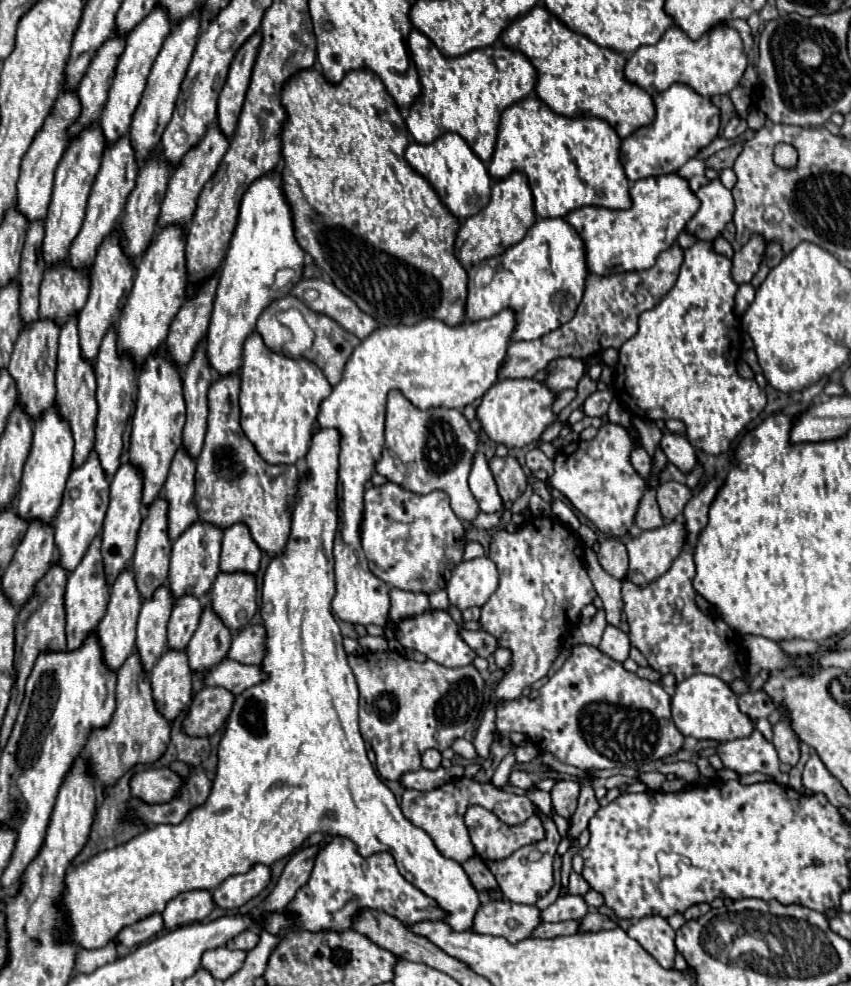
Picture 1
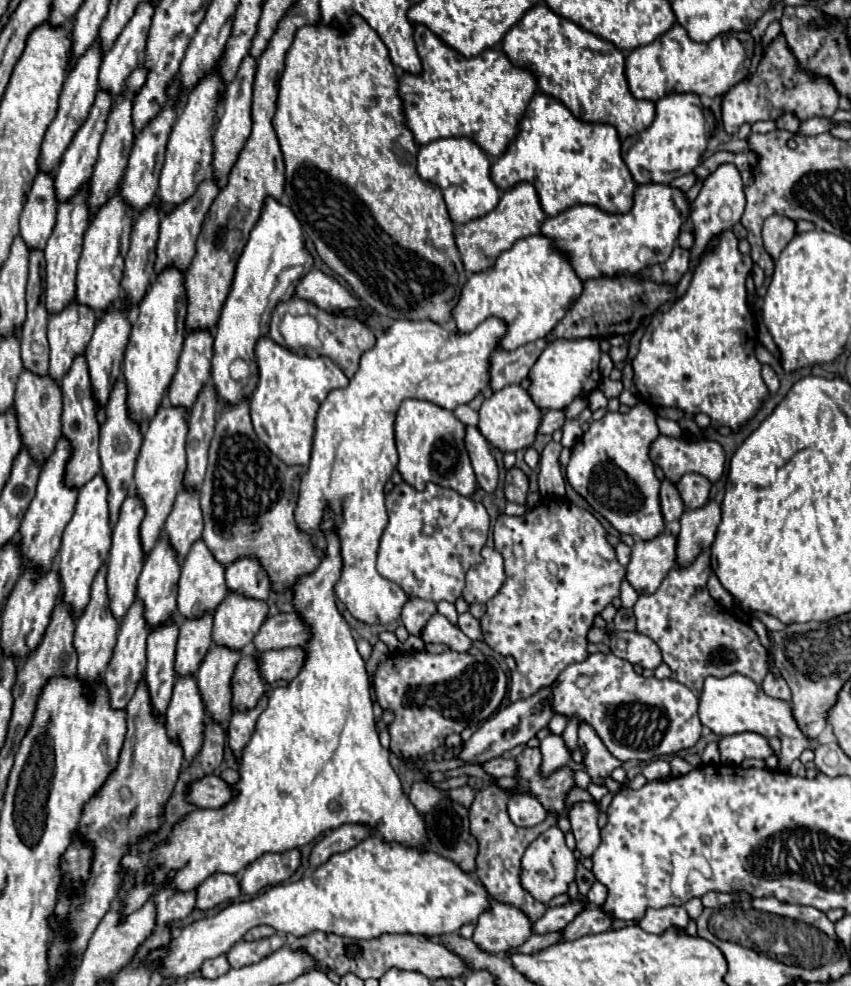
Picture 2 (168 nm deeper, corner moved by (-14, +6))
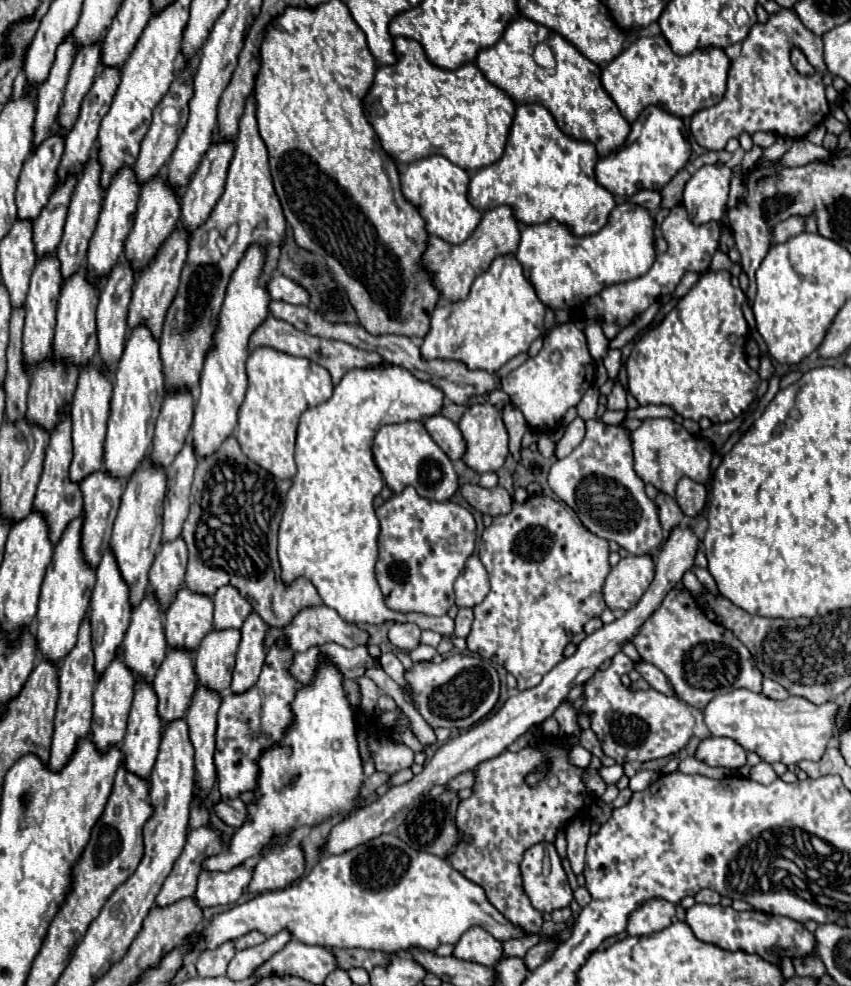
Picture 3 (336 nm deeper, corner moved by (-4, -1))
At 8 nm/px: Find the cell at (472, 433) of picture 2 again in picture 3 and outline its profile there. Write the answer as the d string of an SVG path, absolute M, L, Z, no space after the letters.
M441 414L425 418L423 424L425 424L425 430L429 432L429 436L433 436L433 440L437 442L437 446L439 446L451 460L459 460L459 458L463 456L465 442L463 442L463 436L461 436L457 424L453 424L451 420L447 420L447 418L441 416Z

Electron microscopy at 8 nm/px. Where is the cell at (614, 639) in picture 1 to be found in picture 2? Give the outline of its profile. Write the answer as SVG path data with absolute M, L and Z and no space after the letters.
M613 631L607 639L607 645L613 655L637 663L643 669L655 669L663 659L655 641L639 631Z

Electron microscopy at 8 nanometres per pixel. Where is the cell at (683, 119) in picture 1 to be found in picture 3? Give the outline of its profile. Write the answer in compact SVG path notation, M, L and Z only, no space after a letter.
M657 106L645 108L631 124L631 132L625 144L615 154L599 158L595 164L597 182L613 196L633 196L639 190L661 190L687 164L691 156L691 146L681 128L681 118L671 116Z

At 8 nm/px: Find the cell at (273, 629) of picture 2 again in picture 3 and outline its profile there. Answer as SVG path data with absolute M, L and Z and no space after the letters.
M317 606L317 608L307 608L303 610L299 616L295 616L295 620L287 626L287 628L271 628L269 630L269 636L265 640L265 644L273 644L277 642L281 636L287 638L289 646L295 650L295 652L305 652L309 650L311 646L321 646L321 644L327 644L327 642L335 642L335 644L341 644L345 648L355 648L359 644L367 646L369 644L369 632L365 630L359 630L357 624L349 624L345 620L341 620L341 616L333 610L333 608L327 608L327 606Z

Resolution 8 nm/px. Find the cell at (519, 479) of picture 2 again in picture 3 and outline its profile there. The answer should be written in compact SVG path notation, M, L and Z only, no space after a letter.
M465 484L461 488L463 498L481 514L489 514L489 516L501 516L501 514L509 514L511 512L511 504L513 498L507 494L505 488L481 488L475 484Z

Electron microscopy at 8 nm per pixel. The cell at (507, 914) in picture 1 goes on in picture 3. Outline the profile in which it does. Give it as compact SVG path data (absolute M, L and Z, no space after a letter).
M479 926L469 928L461 940L455 944L453 956L469 962L477 962L483 966L495 966L501 958L501 942L495 940L489 932L485 932Z

